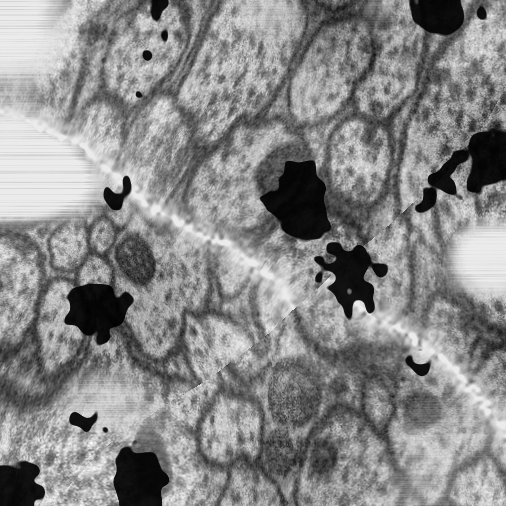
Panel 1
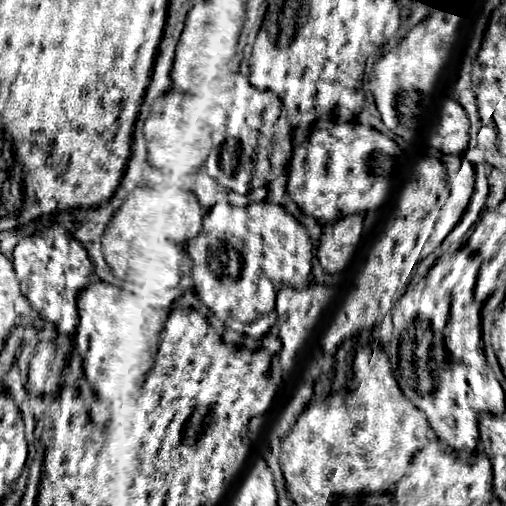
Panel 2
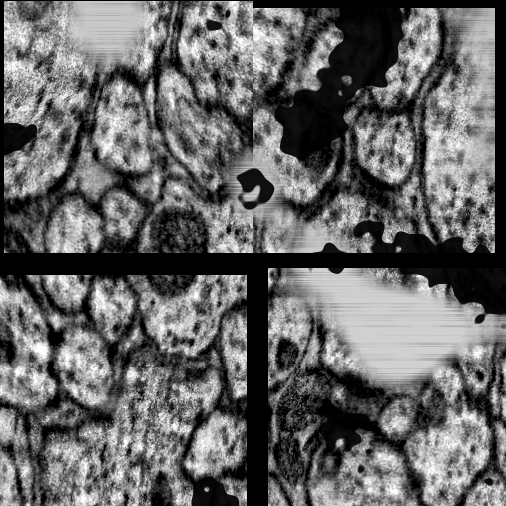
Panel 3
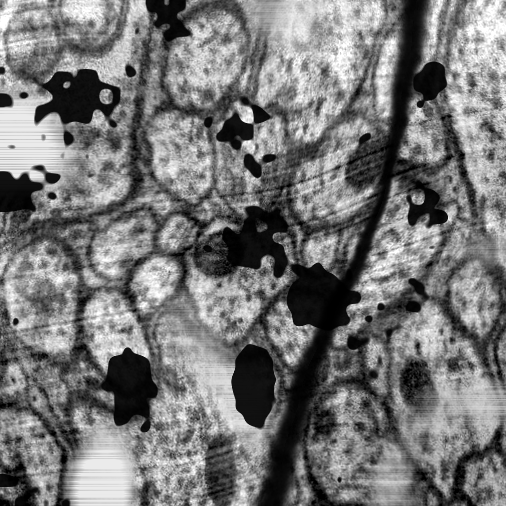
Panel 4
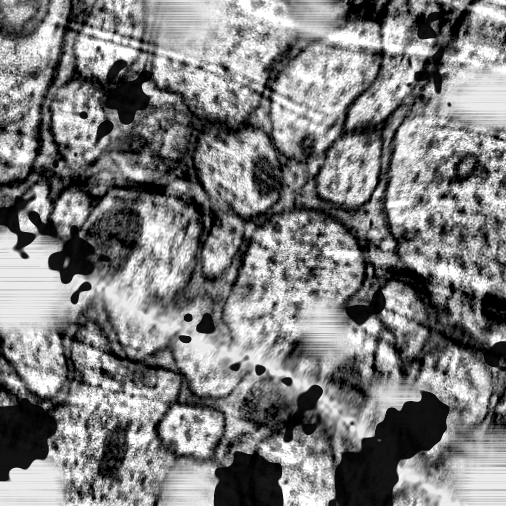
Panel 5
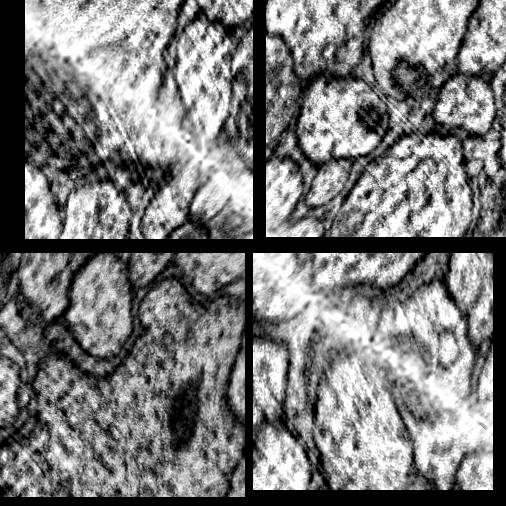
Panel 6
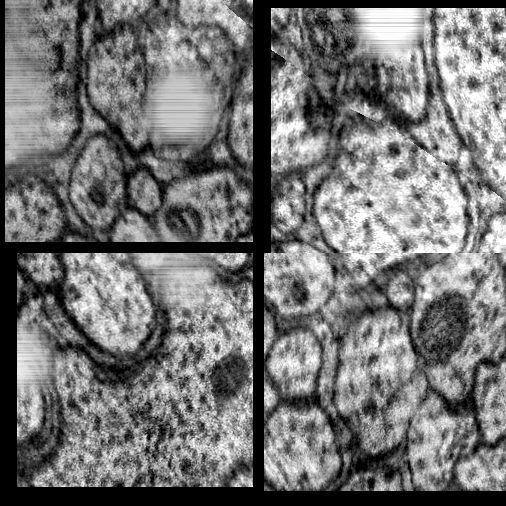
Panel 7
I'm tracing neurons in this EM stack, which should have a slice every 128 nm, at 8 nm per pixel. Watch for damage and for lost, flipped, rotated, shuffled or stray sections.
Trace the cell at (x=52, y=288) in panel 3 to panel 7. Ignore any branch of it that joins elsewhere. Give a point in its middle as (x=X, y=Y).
(x=98, y=189)

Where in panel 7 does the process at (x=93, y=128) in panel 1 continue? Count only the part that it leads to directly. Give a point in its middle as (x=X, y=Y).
(x=116, y=74)

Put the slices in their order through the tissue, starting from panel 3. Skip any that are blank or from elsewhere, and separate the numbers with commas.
3, 1, 4, 5, 6, 2, 7

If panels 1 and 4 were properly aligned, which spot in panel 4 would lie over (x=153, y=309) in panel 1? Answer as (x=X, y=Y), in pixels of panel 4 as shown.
(x=235, y=300)

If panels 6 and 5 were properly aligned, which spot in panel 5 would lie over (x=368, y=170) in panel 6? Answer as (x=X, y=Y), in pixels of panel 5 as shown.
(x=259, y=235)

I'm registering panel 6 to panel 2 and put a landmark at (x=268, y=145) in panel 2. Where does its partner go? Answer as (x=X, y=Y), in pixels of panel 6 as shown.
(x=275, y=94)

